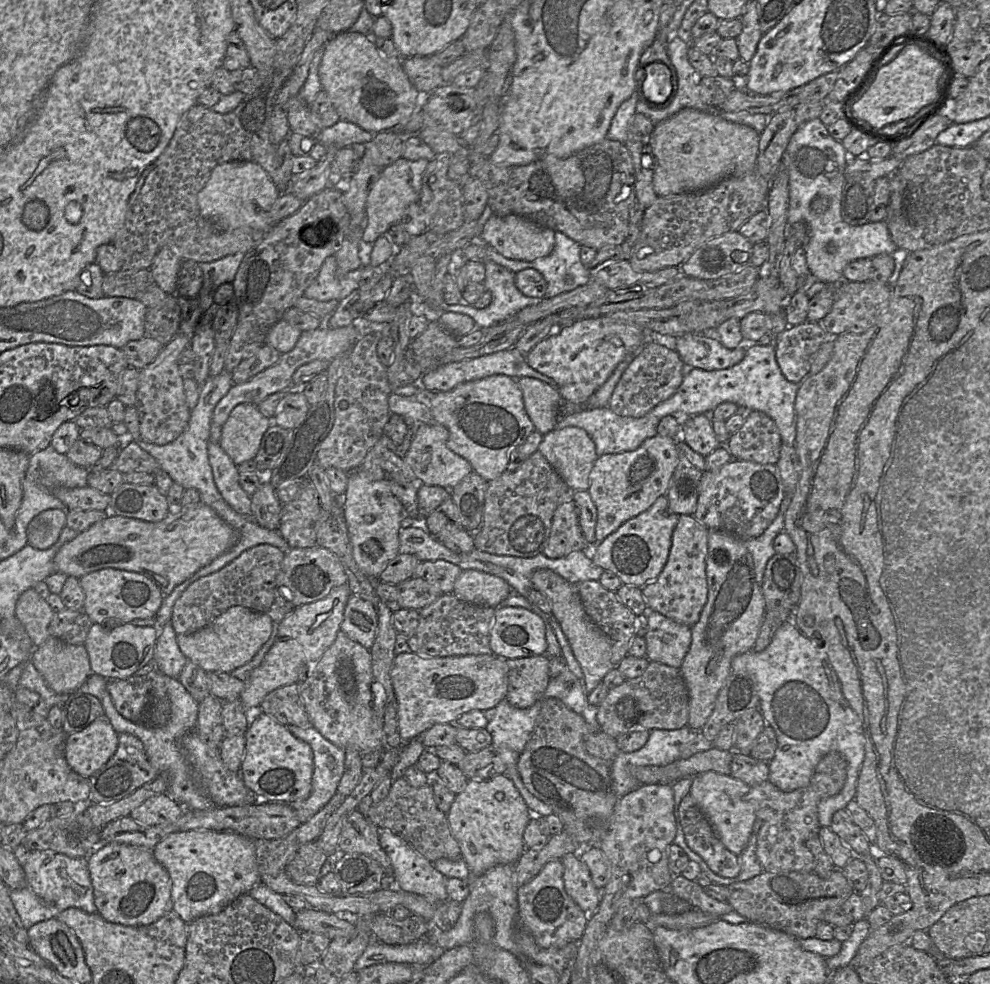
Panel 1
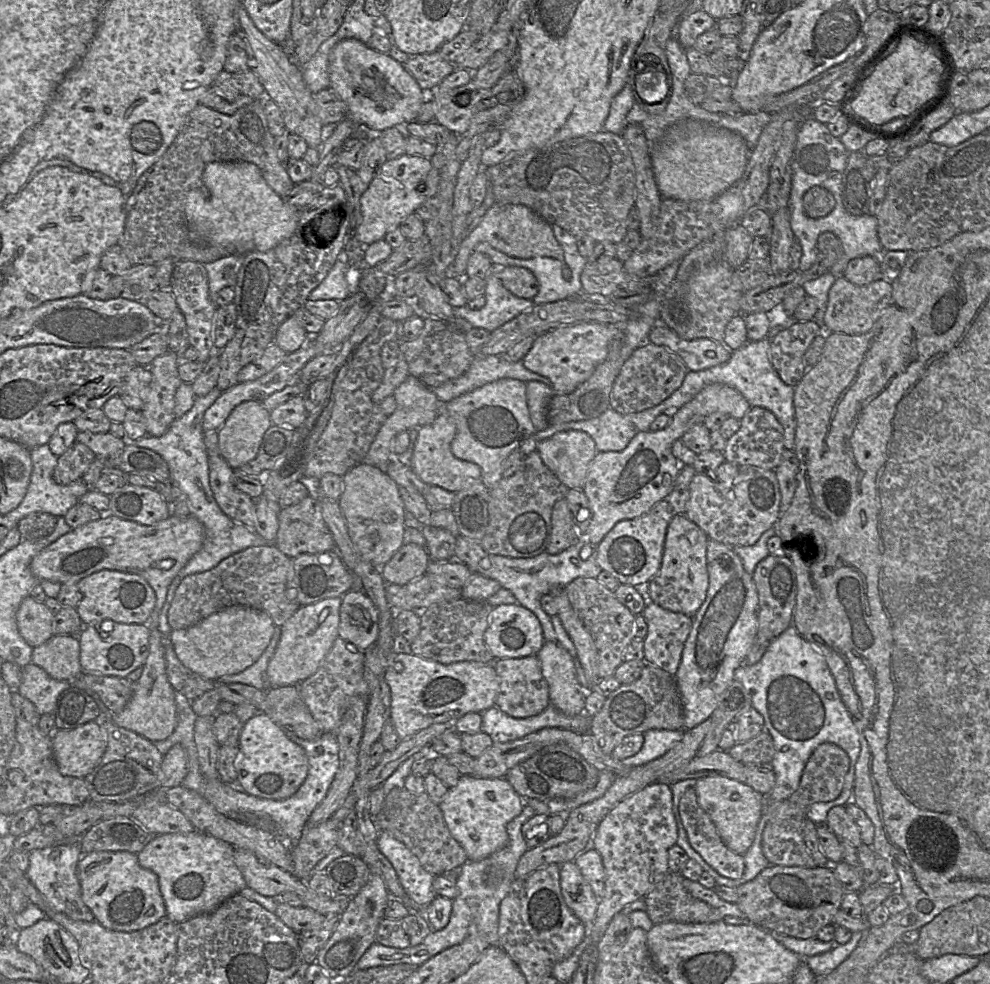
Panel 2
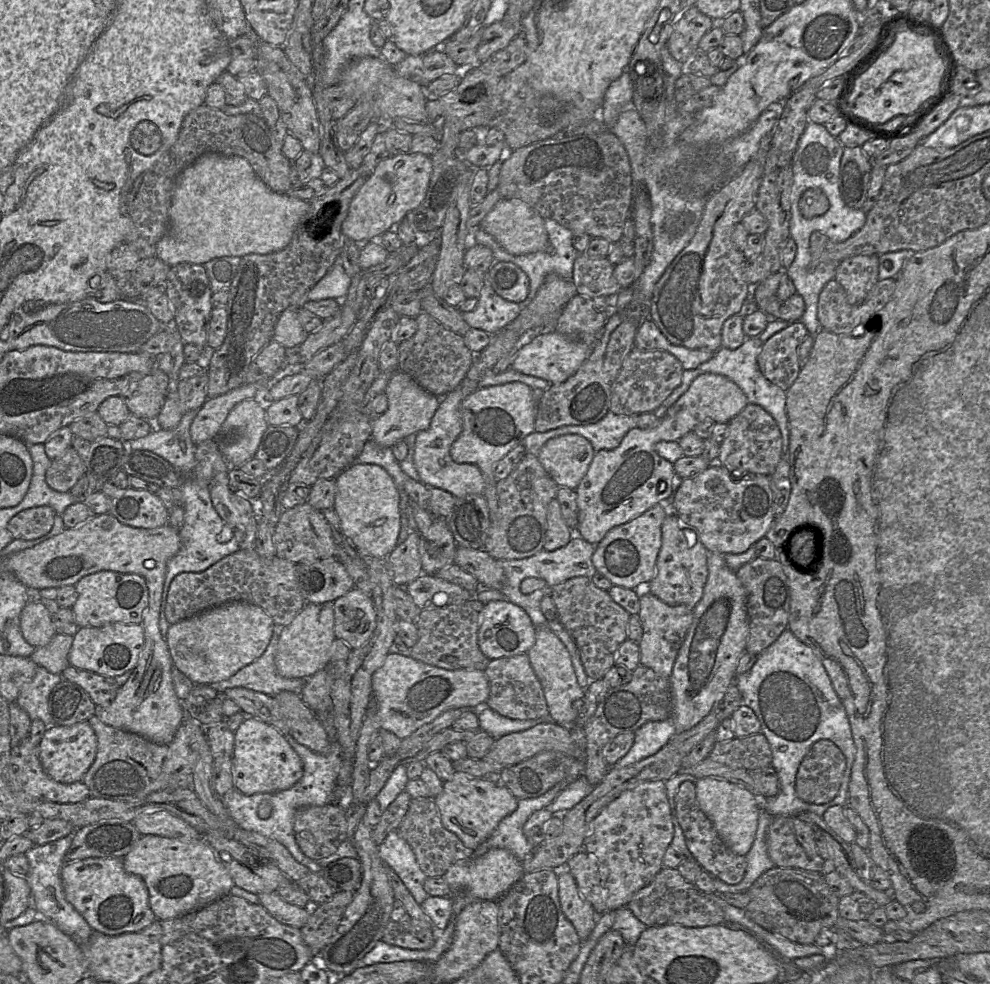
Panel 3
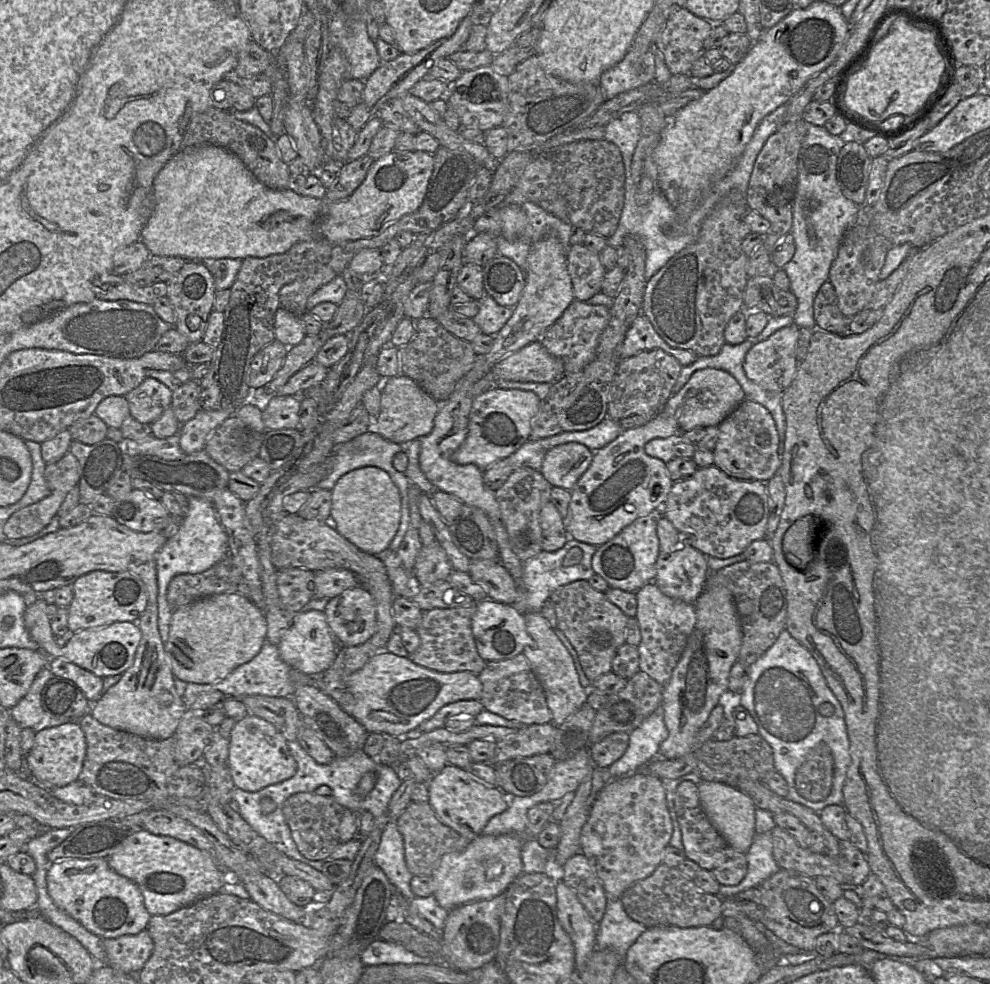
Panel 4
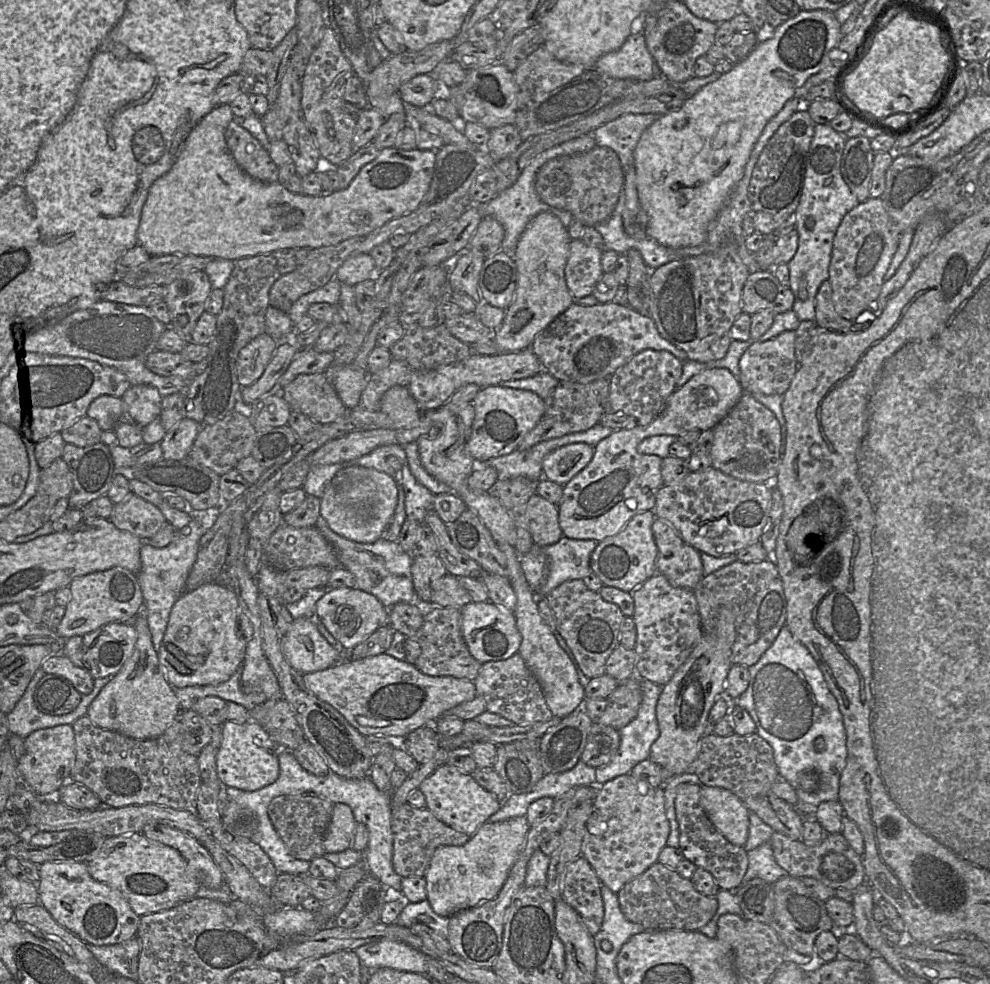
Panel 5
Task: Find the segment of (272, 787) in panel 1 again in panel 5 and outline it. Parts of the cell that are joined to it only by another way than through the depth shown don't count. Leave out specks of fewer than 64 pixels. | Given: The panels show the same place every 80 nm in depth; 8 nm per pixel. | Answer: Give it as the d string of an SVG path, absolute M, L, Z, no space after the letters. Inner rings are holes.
M250 719L238 724L226 720L222 724L222 740L216 753L217 776L226 786L246 791L258 790L278 778L280 748L258 722Z

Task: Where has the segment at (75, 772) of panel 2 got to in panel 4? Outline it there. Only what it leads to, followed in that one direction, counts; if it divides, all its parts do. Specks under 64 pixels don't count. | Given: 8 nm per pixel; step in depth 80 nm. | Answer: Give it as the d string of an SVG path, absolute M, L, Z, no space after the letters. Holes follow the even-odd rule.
M69 721L36 732L33 745L24 757L24 766L31 779L47 789L52 789L78 780L85 755L85 734L78 721Z

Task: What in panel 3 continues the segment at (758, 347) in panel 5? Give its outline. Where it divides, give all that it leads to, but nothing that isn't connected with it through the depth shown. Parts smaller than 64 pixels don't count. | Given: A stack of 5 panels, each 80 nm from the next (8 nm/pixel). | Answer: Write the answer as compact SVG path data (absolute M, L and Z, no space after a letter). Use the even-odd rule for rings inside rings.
M794 321L763 342L757 357L759 370L784 391L799 375L803 364L799 359L799 348L808 334L801 321Z

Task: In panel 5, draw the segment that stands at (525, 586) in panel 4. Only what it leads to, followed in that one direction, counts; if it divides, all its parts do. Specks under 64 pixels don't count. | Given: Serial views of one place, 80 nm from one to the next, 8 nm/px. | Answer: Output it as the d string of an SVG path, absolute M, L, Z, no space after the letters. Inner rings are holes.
M561 537L555 544L543 546L547 557L547 577L536 591L538 598L546 596L566 581L583 579L592 570L590 558L597 546L594 540Z

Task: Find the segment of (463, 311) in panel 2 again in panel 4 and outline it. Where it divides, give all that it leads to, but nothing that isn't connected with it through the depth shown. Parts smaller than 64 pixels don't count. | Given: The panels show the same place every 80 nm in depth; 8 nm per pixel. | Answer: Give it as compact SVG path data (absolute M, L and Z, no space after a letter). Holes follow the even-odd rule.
M484 292L478 300L479 311L472 318L482 333L494 336L512 316L514 307L499 305L490 295Z

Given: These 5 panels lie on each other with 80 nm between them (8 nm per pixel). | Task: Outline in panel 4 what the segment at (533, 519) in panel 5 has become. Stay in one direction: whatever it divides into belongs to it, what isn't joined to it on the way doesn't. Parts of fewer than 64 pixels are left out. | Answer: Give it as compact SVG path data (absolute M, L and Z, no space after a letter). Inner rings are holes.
M551 501L546 502L541 509L540 526L542 550L556 551L565 545L567 531L564 518Z

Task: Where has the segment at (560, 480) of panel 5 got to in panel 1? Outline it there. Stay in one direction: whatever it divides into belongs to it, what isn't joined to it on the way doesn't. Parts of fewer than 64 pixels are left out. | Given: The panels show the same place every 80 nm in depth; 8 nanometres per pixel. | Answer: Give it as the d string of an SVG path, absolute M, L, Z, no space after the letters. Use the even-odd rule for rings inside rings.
M579 427L555 428L544 435L540 451L561 478L575 491L589 488L589 476L598 458L596 446L589 434Z

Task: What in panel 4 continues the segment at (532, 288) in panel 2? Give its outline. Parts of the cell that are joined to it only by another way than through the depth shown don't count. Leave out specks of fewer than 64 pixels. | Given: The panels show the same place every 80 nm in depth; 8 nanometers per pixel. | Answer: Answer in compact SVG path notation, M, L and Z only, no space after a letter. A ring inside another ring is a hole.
M498 255L483 267L483 286L499 305L515 307L525 287L525 273L512 259Z

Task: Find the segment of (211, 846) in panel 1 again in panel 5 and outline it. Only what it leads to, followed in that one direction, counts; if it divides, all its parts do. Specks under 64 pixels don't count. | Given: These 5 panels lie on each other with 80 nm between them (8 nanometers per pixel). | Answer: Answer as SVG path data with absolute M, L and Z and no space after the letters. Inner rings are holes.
M142 832L106 837L97 856L87 862L87 869L95 880L119 890L139 916L165 910L192 899L201 887L188 872L187 862L178 850L150 840Z

